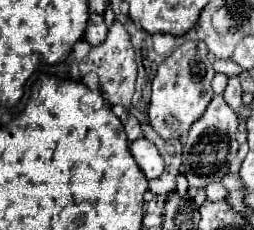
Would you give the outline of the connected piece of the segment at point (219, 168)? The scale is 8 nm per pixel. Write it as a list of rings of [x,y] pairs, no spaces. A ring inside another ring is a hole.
[[[214,95],[210,105],[206,107],[204,115],[190,127],[188,137],[182,147],[182,165],[184,165],[184,175],[190,181],[192,187],[208,187],[214,181],[220,181],[228,169],[230,161],[238,153],[238,143],[236,143],[236,131],[238,131],[238,115],[228,107],[222,95]]]

